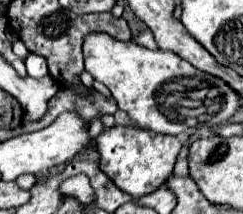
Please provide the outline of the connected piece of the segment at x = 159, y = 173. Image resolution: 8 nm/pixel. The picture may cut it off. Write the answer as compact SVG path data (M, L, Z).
M114 126L106 128L98 136L98 152L100 152L100 168L110 180L132 198L142 198L146 194L156 192L174 172L176 156L182 148L178 136L154 134L144 128L134 126Z

